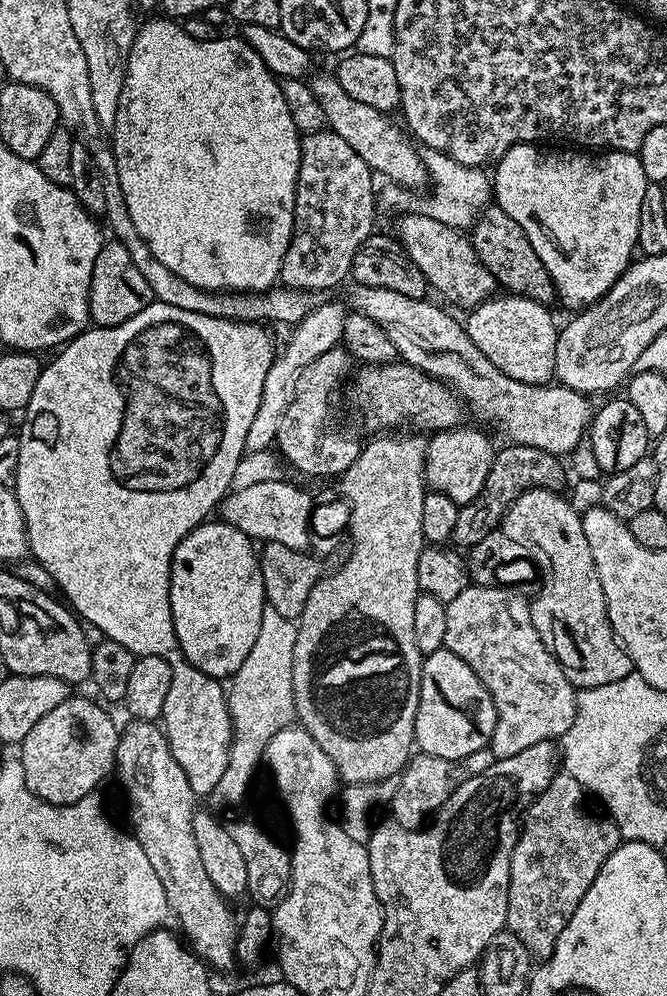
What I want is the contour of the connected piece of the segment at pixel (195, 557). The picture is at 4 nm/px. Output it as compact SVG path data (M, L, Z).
M212 523L190 530L174 550L170 610L185 658L207 676L231 678L246 662L258 639L258 630L262 630L264 583L252 537L229 524Z

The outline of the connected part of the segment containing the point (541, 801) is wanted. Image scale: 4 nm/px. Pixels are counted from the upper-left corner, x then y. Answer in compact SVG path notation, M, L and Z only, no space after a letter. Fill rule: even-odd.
M557 771L550 786L536 793L536 798L528 807L528 811L523 813L522 823L518 828L514 854L510 858L510 886L512 887L510 896L513 901L528 901L525 904L509 903L506 928L507 931L513 932L522 942L522 946L526 946L531 956L540 962L550 959L558 934L566 930L566 922L570 922L574 914L576 901L581 900L586 890L590 890L606 858L610 858L610 854L614 854L614 850L622 843L618 826L611 818L605 818L603 815L595 816L588 809L587 799L589 800L586 789L578 782L578 778L574 778L569 772Z

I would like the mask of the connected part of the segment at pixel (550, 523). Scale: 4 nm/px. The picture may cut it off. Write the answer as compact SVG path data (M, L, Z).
M530 488L528 491L520 495L508 508L508 513L504 516L502 521L502 530L510 538L514 538L514 542L518 542L518 546L524 548L525 553L530 557L533 565L538 569L538 576L540 572L540 580L544 583L544 589L536 596L536 601L531 601L530 607L532 609L532 621L534 622L534 630L538 630L538 634L542 638L542 642L549 650L556 655L556 660L564 668L566 678L572 683L572 687L579 690L581 688L593 688L594 686L606 686L610 682L618 682L622 678L633 675L634 669L632 660L629 658L627 652L624 651L619 640L616 638L616 631L612 628L612 623L608 617L606 610L606 598L602 594L602 582L598 582L598 574L596 573L596 563L594 562L594 554L590 554L590 542L586 542L586 534L582 530L582 522L580 521L581 513L576 512L576 508L568 500L563 500L560 497L559 491L551 488Z

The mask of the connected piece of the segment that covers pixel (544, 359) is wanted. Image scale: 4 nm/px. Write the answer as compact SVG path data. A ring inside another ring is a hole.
M497 294L483 300L477 308L467 313L466 327L474 346L502 370L502 374L510 374L510 378L518 378L518 382L527 384L547 384L556 375L556 338L558 324L552 321L549 309L528 296L514 296L511 294Z

